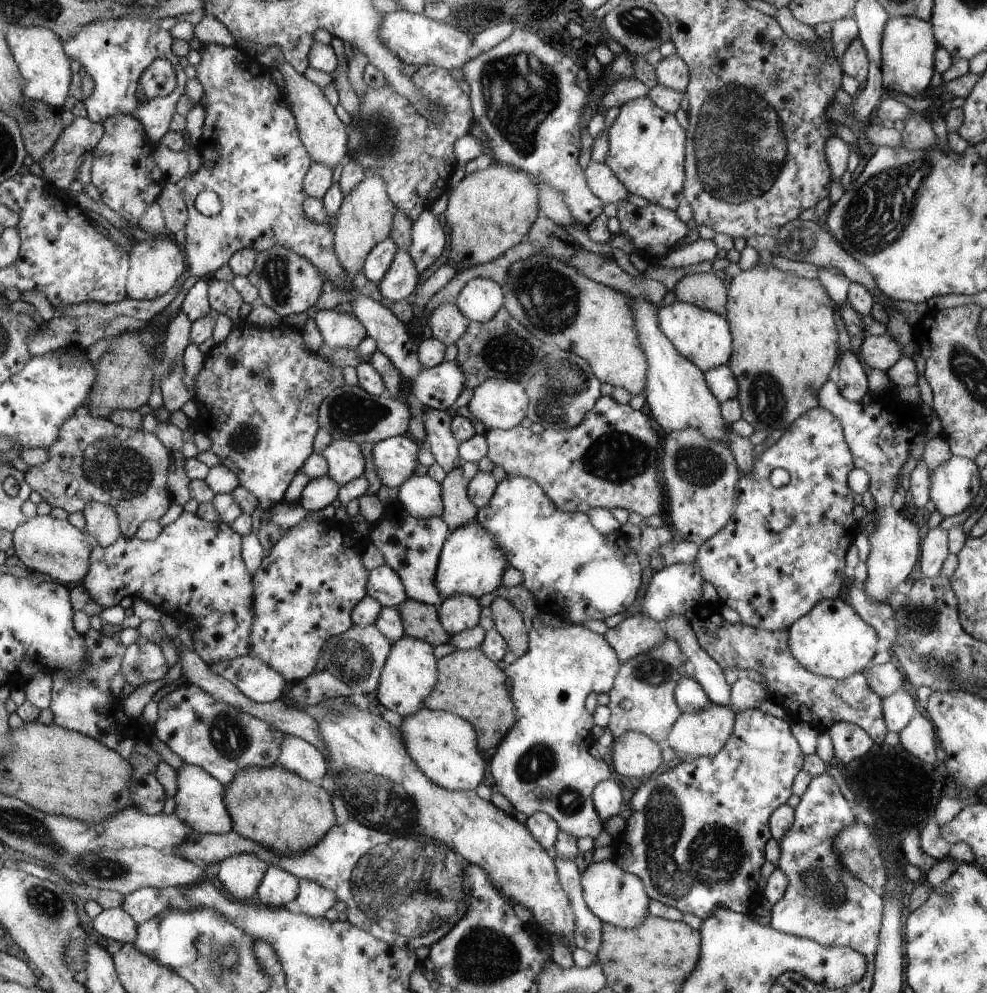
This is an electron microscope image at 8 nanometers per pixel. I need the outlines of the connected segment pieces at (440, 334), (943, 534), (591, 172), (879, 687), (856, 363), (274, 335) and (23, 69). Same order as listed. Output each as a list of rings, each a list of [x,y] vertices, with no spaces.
[[[442,304],[430,313],[426,334],[449,345],[455,343],[466,332],[469,322],[456,305]]]
[[[940,525],[930,529],[926,538],[922,540],[922,553],[920,568],[923,572],[924,577],[935,577],[939,574],[940,569],[942,568],[942,563],[946,560],[946,557],[950,554],[949,552],[949,532],[945,529],[942,529]]]
[[[587,162],[585,177],[588,179],[590,190],[602,202],[618,204],[628,201],[628,189],[618,180],[618,177],[606,166],[606,163]]]
[[[894,660],[881,665],[870,665],[863,671],[869,686],[884,700],[904,686],[904,675]]]
[[[850,349],[842,351],[839,354],[835,379],[840,394],[846,400],[855,403],[859,403],[864,398],[864,394],[868,392],[866,372],[860,361],[854,352],[850,352]]]
[[[241,321],[237,322],[232,332],[226,337],[224,342],[215,344],[213,348],[205,355],[203,366],[198,376],[194,380],[194,396],[193,399],[199,410],[196,418],[200,426],[200,431],[205,433],[212,440],[211,450],[220,458],[219,463],[228,467],[232,472],[238,475],[240,484],[256,495],[259,500],[259,507],[263,508],[264,516],[269,516],[271,506],[280,500],[284,500],[288,485],[296,474],[297,470],[308,460],[313,454],[313,442],[315,436],[320,429],[318,415],[320,414],[320,406],[324,404],[324,400],[330,393],[334,393],[339,387],[346,383],[342,377],[343,367],[339,367],[326,359],[323,359],[318,353],[314,352],[305,342],[303,334],[298,328],[283,323],[273,327],[252,326],[250,323]]]
[[[20,25],[10,26],[7,38],[18,61],[19,73],[25,80],[23,100],[28,105],[34,101],[40,101],[44,105],[61,111],[66,98],[68,98],[73,74],[70,69],[71,58],[67,55],[63,39],[46,27],[23,27]]]

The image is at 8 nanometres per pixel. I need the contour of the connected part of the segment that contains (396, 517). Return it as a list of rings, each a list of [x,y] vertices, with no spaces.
[[[390,504],[385,507],[382,520],[373,524],[369,543],[376,545],[382,551],[385,564],[397,571],[409,599],[439,607],[445,598],[435,579],[441,550],[450,533],[451,528],[442,517],[416,518],[404,508]]]

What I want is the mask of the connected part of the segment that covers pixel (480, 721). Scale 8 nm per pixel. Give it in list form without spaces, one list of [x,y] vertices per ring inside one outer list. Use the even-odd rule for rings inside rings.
[[[457,649],[438,659],[437,669],[437,685],[425,698],[423,706],[469,720],[477,731],[478,750],[491,753],[517,721],[516,704],[505,686],[507,674],[481,649]]]

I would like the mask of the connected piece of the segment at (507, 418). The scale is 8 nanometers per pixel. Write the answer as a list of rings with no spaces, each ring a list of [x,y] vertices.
[[[486,379],[474,390],[474,397],[467,404],[472,414],[488,429],[513,429],[526,418],[528,395],[520,383],[504,379]]]

